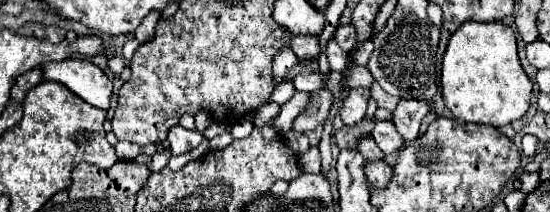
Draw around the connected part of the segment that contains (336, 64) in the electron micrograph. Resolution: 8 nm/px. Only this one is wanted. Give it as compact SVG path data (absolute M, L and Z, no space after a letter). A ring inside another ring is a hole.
M329 40L329 44L327 44L327 58L329 58L329 64L331 64L331 82L329 82L329 86L333 86L335 82L341 80L341 72L347 66L347 56L349 54L345 50L341 50L335 40Z

